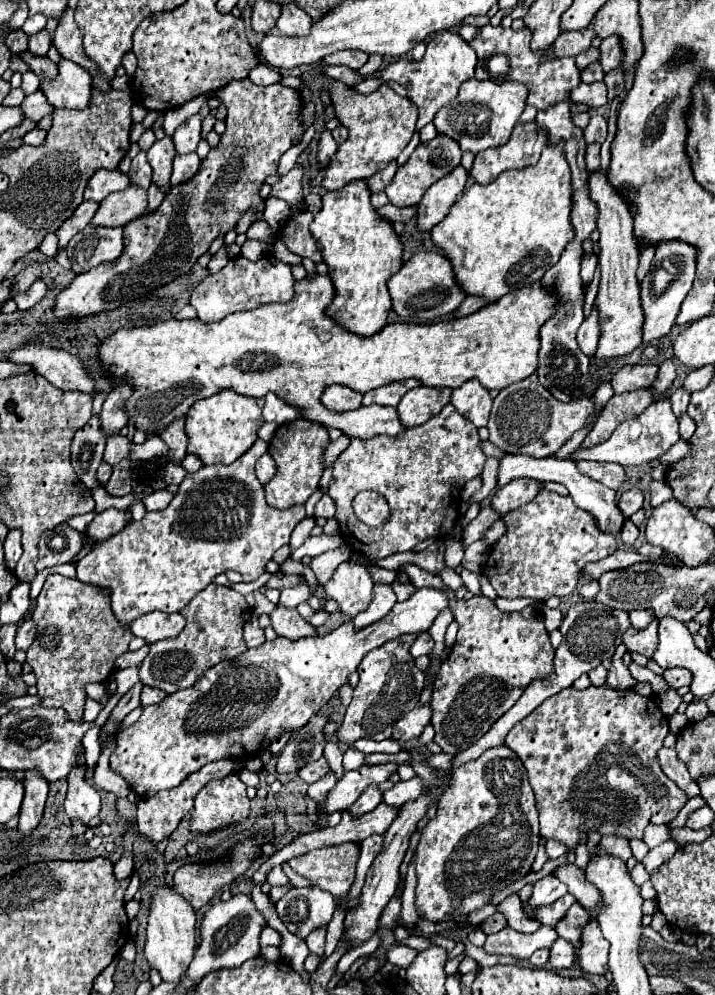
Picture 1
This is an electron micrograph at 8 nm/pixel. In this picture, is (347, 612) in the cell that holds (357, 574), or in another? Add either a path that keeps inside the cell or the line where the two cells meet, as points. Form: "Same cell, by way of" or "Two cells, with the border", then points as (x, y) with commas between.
Same cell, by way of (346, 608)

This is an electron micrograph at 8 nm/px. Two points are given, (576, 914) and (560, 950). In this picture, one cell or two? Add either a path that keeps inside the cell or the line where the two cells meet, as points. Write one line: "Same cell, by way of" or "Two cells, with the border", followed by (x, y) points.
Two cells, with the border (558, 937), (562, 937), (563, 939), (565, 939), (565, 941), (569, 941), (569, 943), (573, 945), (575, 950), (576, 962)

